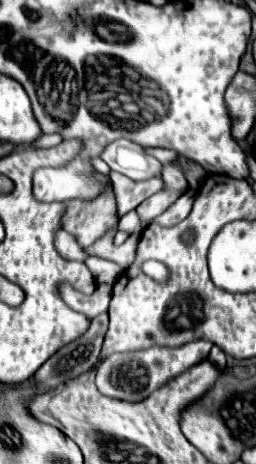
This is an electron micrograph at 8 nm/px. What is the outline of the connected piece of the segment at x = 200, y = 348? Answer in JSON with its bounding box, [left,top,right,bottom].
[98,340,212,402]

